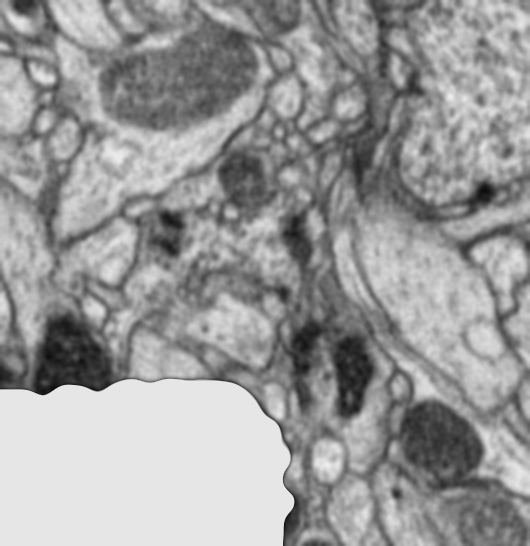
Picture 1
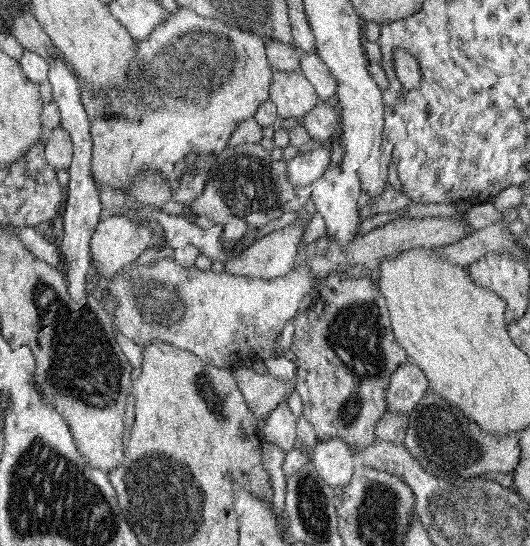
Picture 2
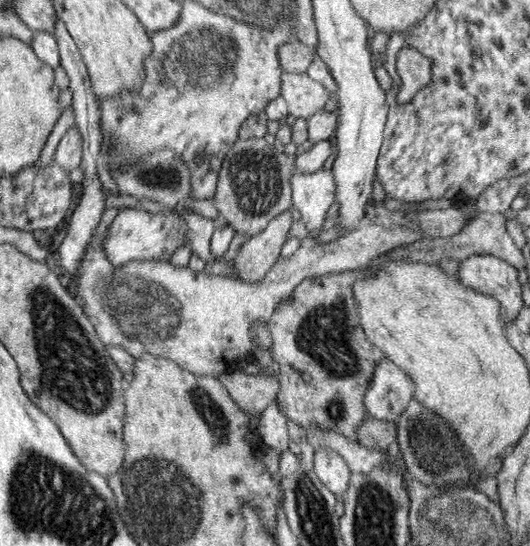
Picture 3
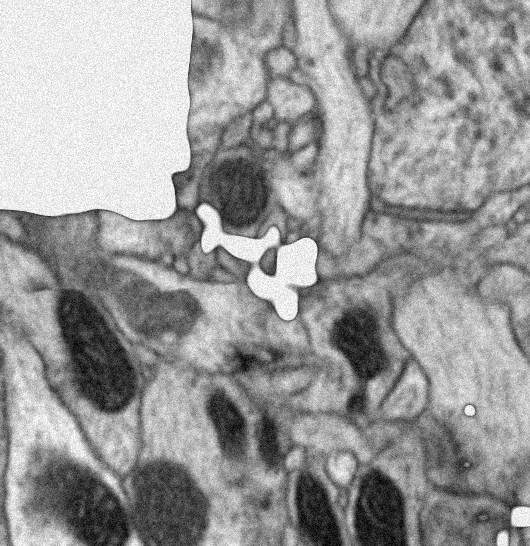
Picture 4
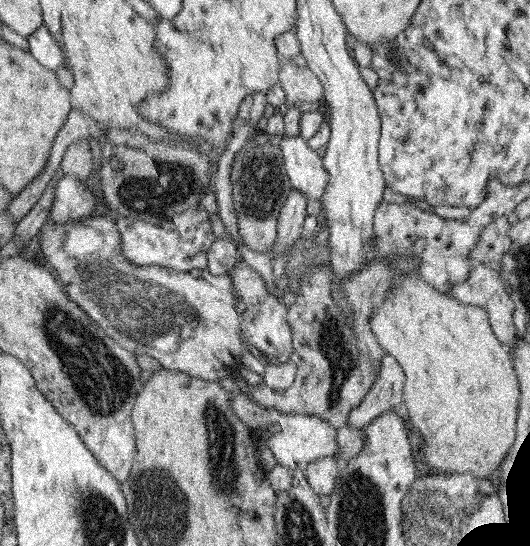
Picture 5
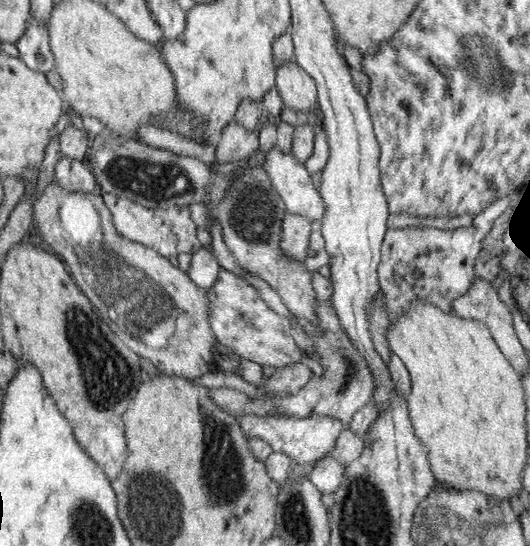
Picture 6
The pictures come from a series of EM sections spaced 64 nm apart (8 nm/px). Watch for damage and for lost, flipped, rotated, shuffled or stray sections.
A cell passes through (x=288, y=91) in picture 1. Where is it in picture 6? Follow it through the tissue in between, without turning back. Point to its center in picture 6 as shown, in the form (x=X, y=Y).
(x=294, y=87)

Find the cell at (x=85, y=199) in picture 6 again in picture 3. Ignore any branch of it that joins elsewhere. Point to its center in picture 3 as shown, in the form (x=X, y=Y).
(x=153, y=310)

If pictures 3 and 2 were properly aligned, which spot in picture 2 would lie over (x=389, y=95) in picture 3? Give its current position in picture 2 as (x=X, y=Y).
(x=382, y=95)

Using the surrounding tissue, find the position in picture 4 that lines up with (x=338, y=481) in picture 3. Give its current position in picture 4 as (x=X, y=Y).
(x=343, y=472)

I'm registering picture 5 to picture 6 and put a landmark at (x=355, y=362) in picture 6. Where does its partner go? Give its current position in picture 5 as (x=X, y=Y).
(x=343, y=358)

